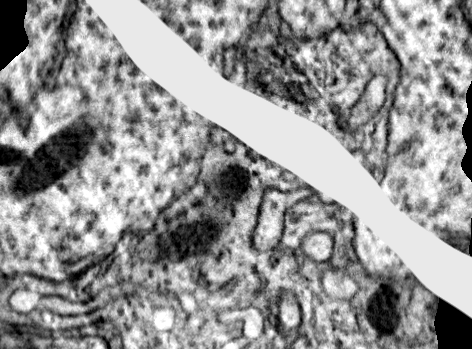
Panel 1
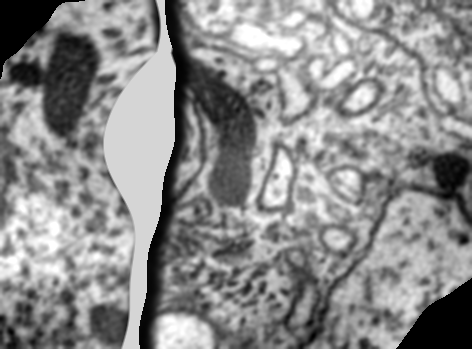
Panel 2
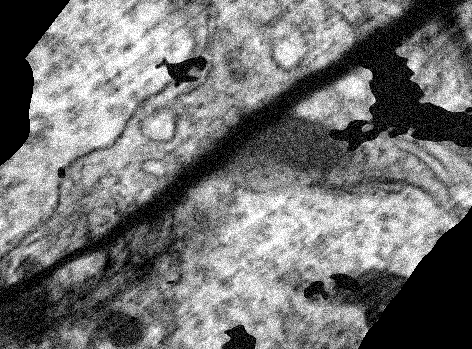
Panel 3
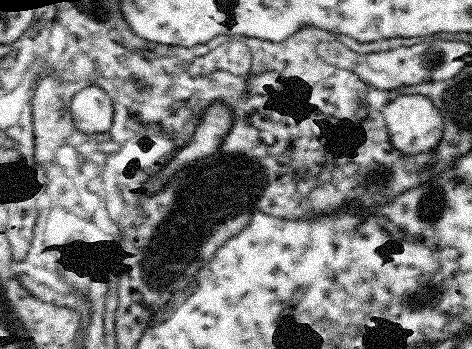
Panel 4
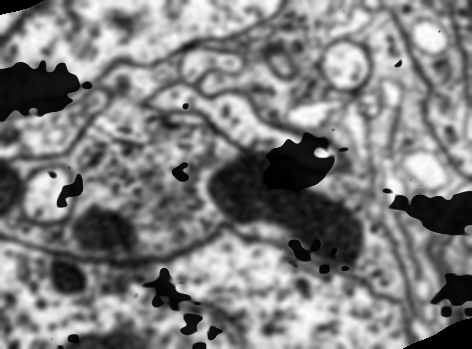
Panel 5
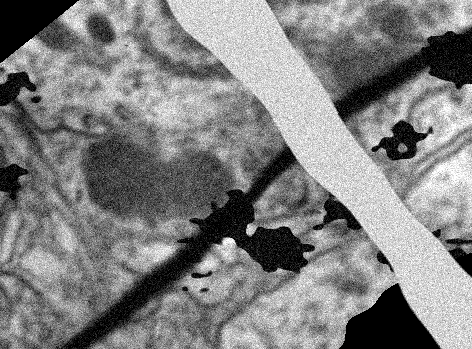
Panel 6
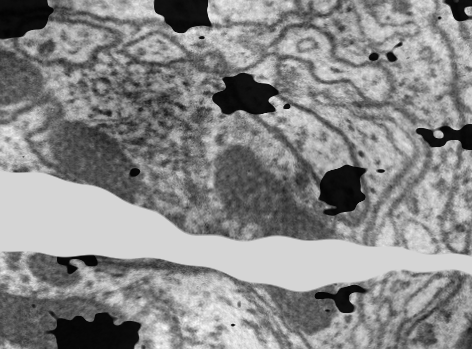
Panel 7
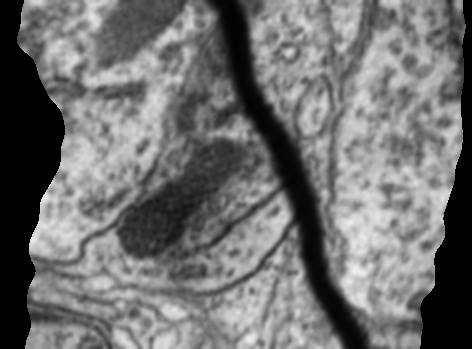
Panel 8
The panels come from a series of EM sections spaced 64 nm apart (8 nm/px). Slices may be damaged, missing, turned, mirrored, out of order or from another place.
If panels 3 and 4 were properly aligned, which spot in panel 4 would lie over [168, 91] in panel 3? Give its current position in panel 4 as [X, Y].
[202, 48]

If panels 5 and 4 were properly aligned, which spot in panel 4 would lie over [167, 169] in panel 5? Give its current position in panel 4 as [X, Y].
[298, 145]

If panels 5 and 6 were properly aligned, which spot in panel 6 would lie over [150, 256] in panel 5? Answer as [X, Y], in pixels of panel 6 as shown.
[330, 77]

